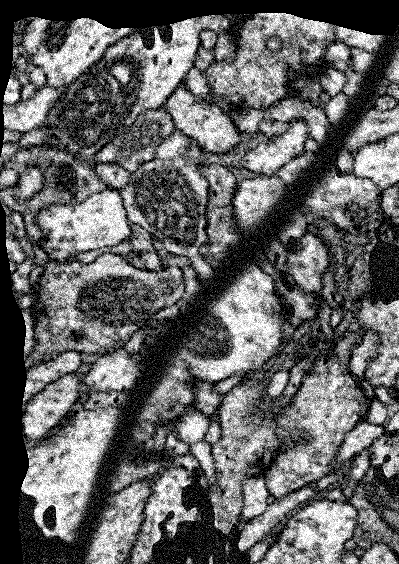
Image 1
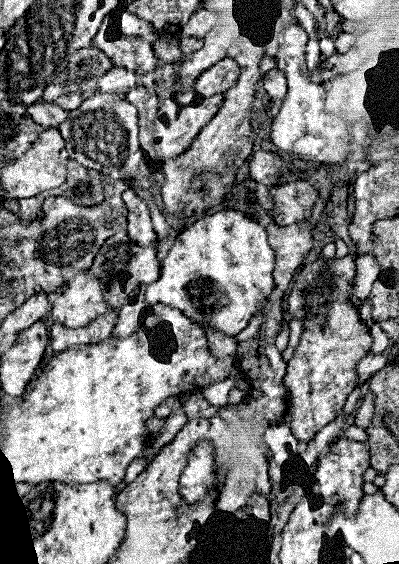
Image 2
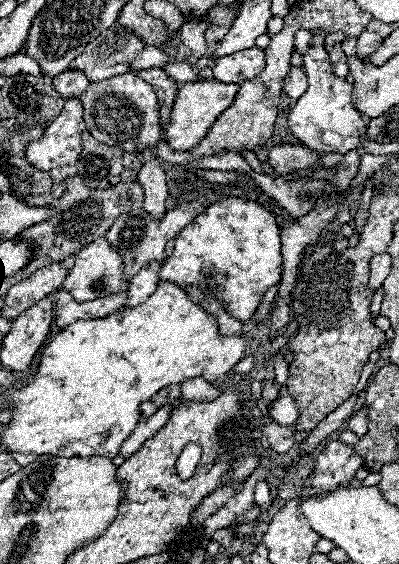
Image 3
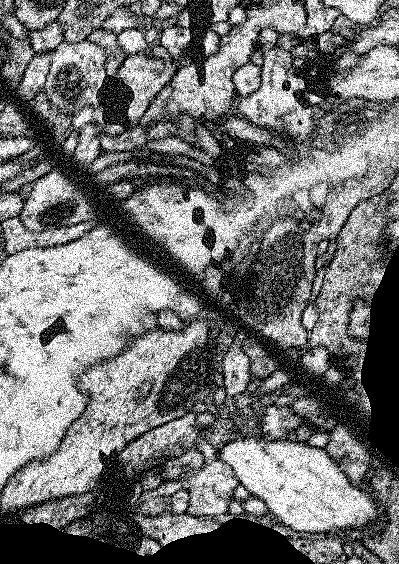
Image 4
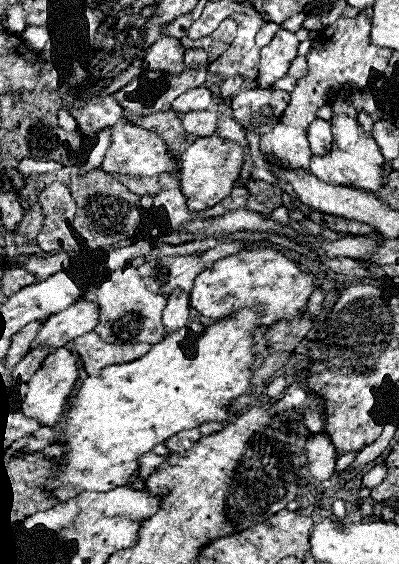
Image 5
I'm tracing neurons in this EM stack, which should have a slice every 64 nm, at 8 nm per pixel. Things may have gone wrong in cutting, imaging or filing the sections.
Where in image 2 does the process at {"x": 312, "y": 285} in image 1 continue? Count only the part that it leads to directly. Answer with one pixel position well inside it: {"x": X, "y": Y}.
{"x": 294, "y": 203}

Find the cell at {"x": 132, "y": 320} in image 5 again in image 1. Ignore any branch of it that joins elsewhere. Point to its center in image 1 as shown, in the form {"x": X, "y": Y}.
{"x": 117, "y": 373}

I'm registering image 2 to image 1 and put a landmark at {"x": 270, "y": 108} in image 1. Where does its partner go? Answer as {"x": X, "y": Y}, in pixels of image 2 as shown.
{"x": 190, "y": 27}

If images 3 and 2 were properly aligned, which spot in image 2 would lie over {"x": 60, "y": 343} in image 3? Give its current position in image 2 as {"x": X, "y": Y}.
{"x": 58, "y": 367}

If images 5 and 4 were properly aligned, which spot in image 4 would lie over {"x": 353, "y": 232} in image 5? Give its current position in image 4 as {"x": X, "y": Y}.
{"x": 280, "y": 170}

